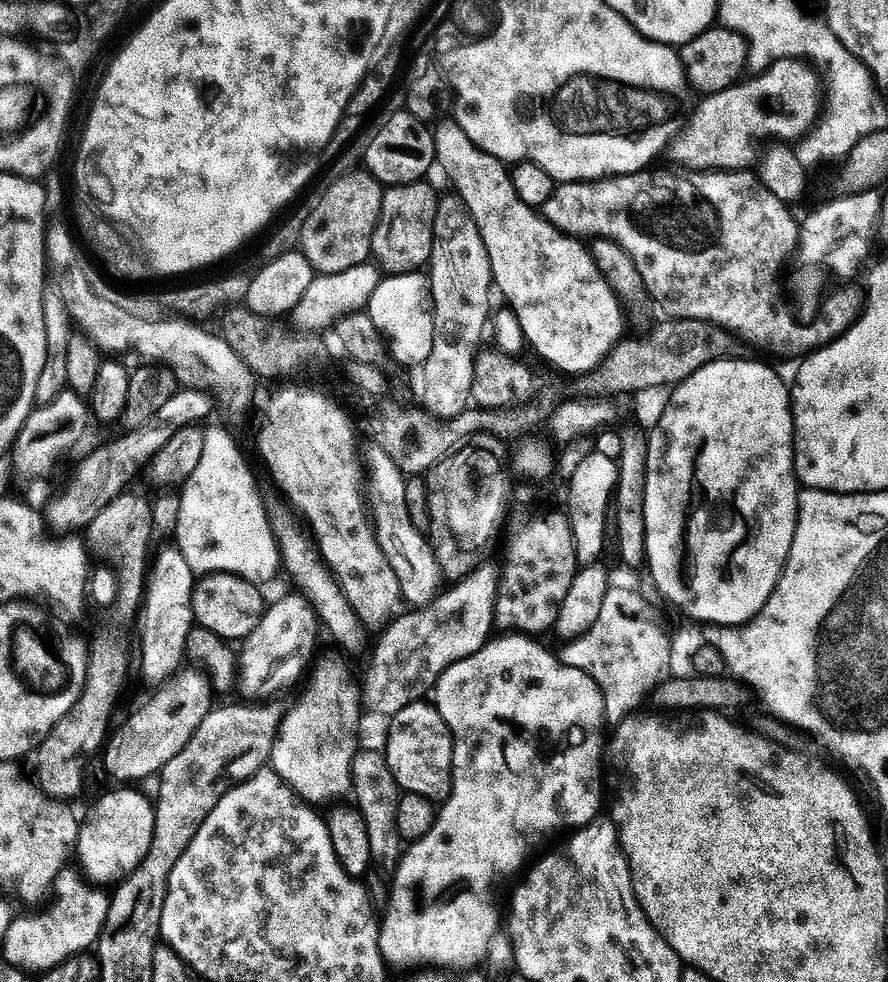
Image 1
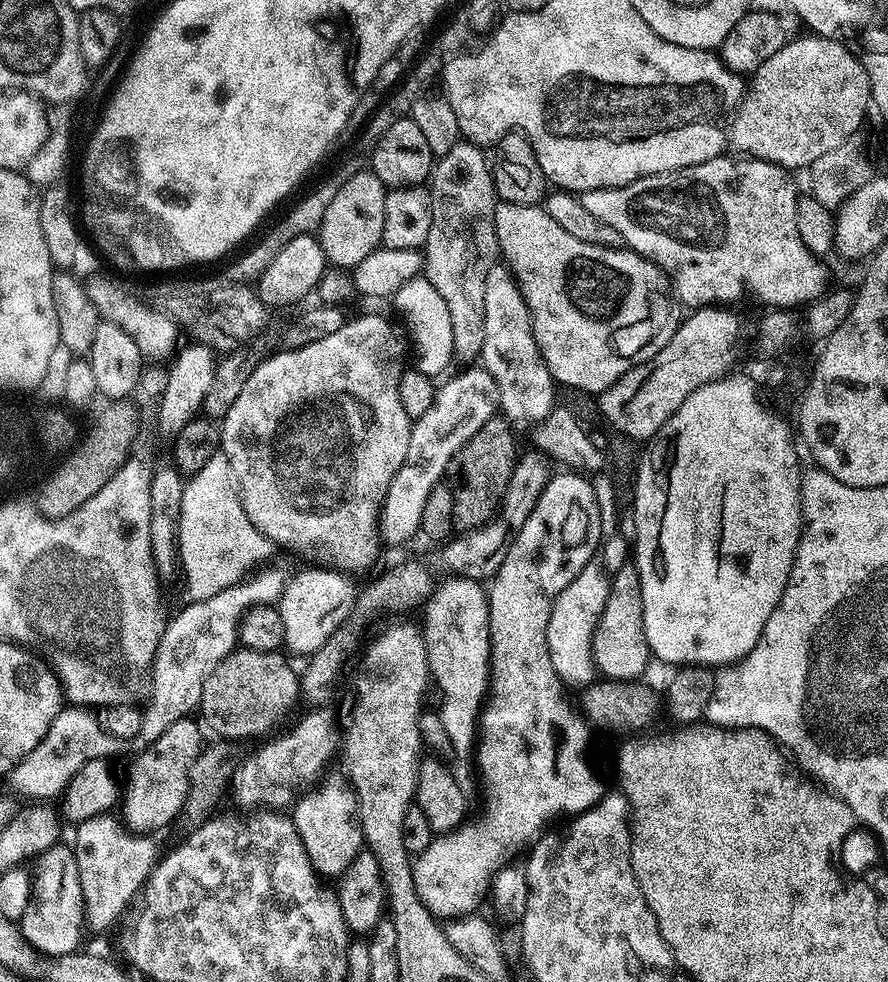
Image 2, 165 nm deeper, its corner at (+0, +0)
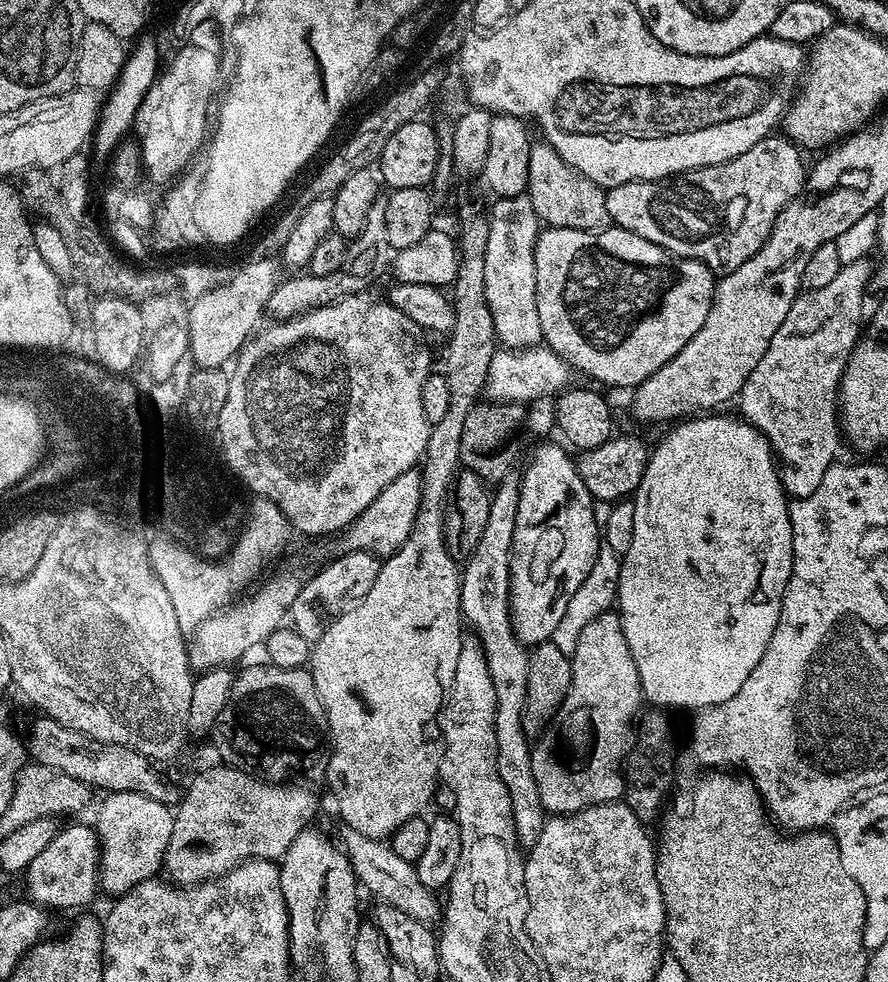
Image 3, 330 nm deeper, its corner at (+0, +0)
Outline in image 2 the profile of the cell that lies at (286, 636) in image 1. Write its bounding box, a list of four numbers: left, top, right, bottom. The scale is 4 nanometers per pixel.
[278,567,358,654]

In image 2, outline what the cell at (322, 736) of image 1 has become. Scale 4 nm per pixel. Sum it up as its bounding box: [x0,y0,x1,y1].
[290,784,365,878]

